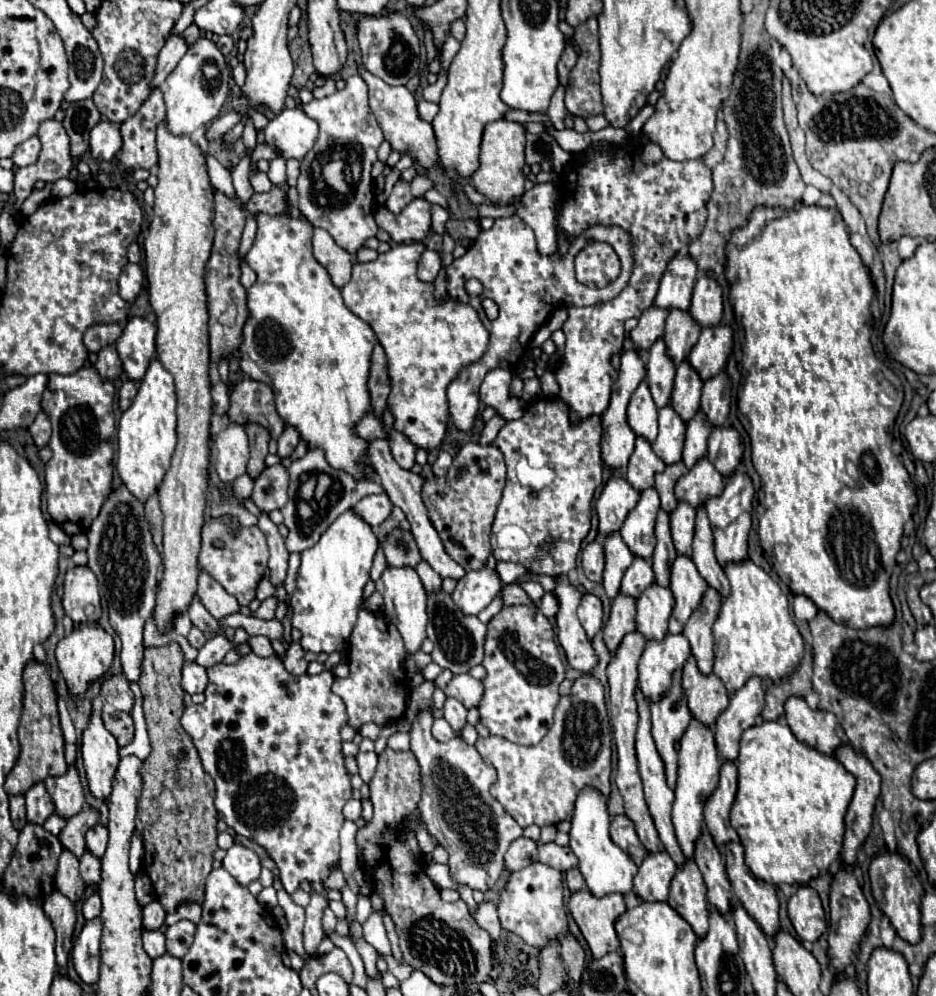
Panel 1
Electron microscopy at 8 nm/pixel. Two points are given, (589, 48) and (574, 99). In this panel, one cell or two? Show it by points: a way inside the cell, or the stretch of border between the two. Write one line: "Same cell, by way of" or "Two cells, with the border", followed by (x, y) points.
Same cell, by way of (586, 75)

